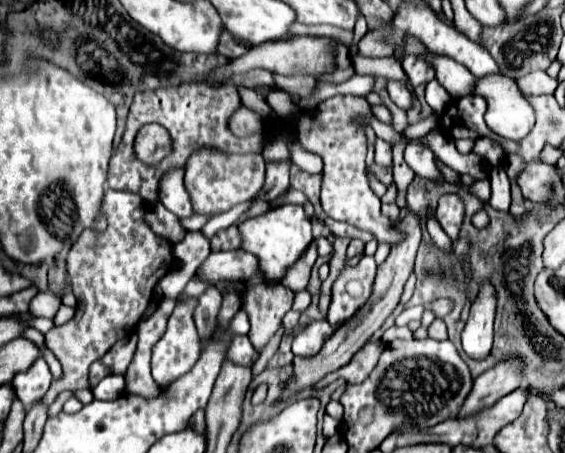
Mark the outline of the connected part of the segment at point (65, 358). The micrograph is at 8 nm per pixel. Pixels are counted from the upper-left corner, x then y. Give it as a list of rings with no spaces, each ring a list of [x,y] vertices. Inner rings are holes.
[[[107,189],[101,211],[107,217],[107,229],[101,233],[85,229],[67,255],[67,275],[77,299],[77,309],[71,321],[53,327],[45,335],[47,347],[63,367],[63,375],[53,379],[49,393],[43,397],[47,405],[51,405],[63,389],[89,389],[89,365],[101,359],[119,339],[131,335],[151,303],[153,287],[173,263],[171,243],[153,233],[143,219],[147,207],[139,193]]]

